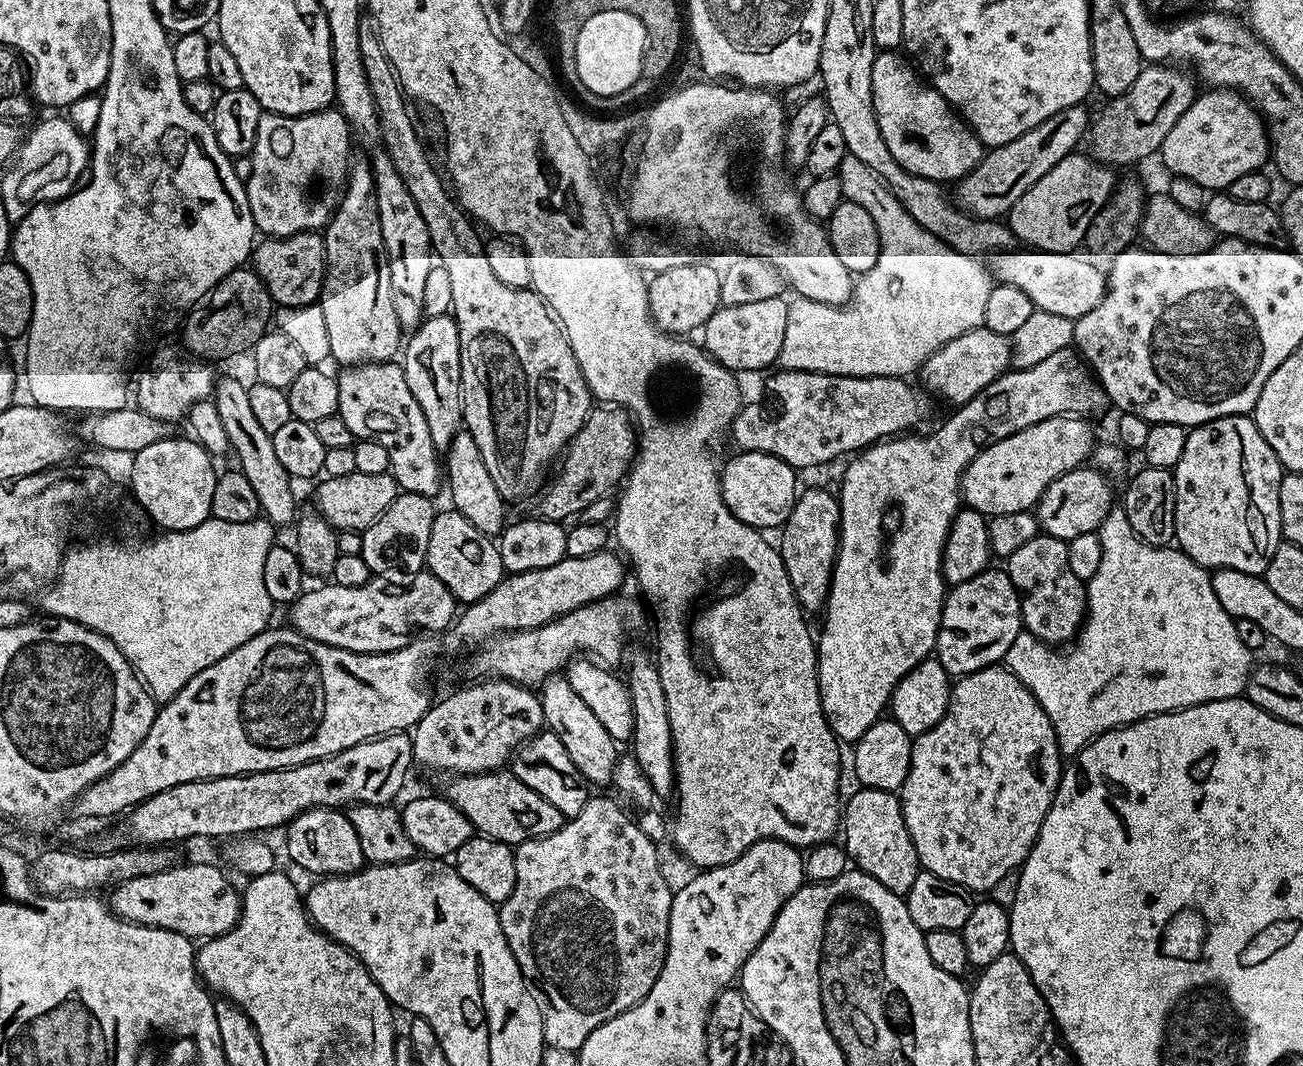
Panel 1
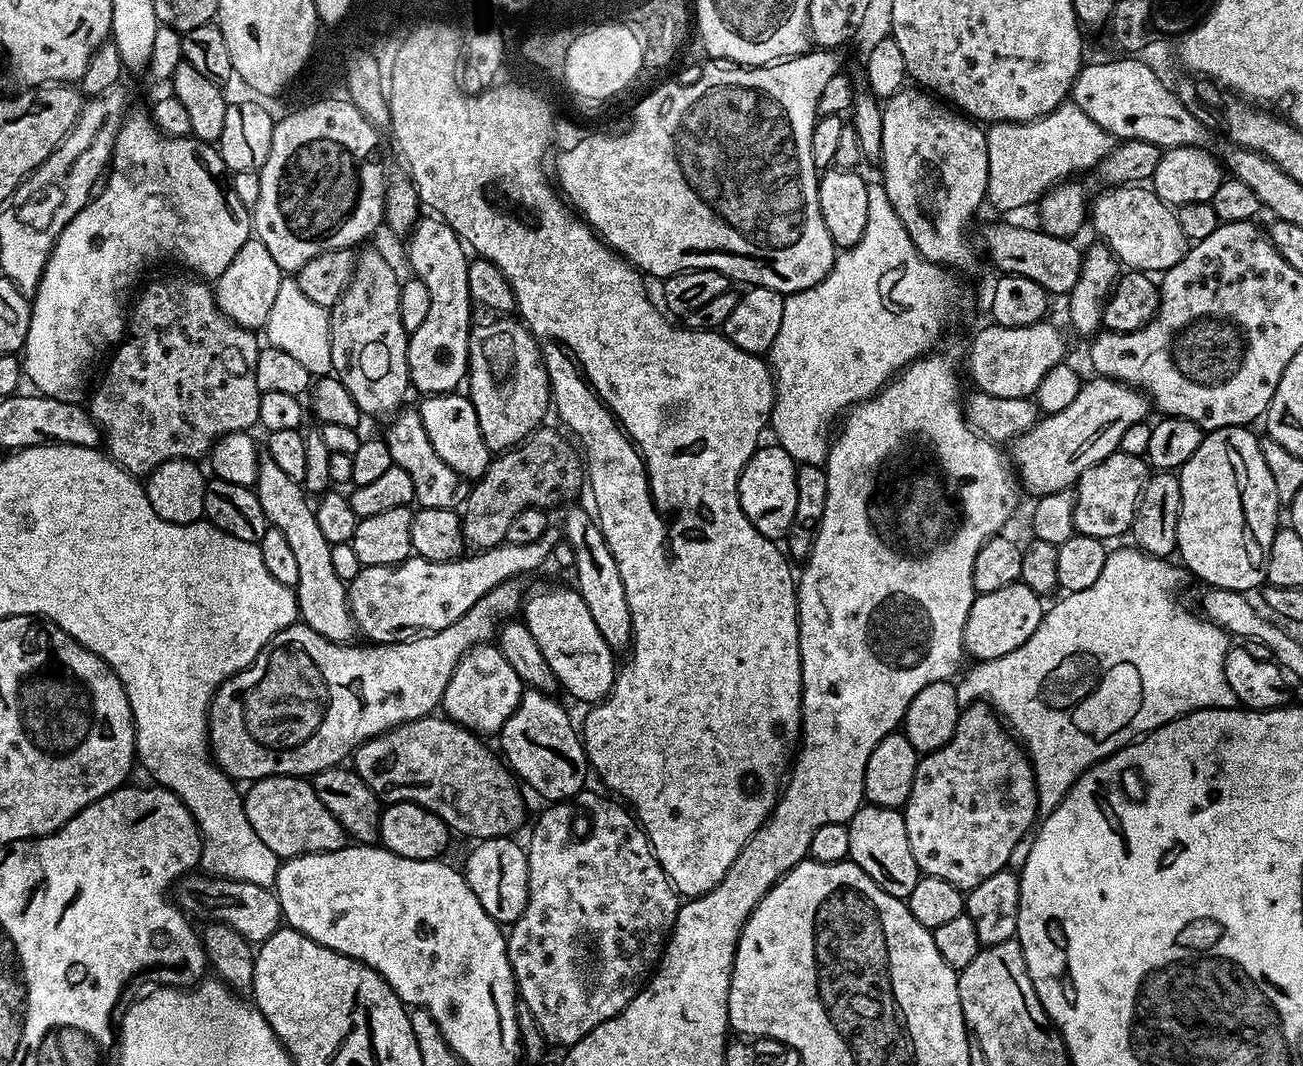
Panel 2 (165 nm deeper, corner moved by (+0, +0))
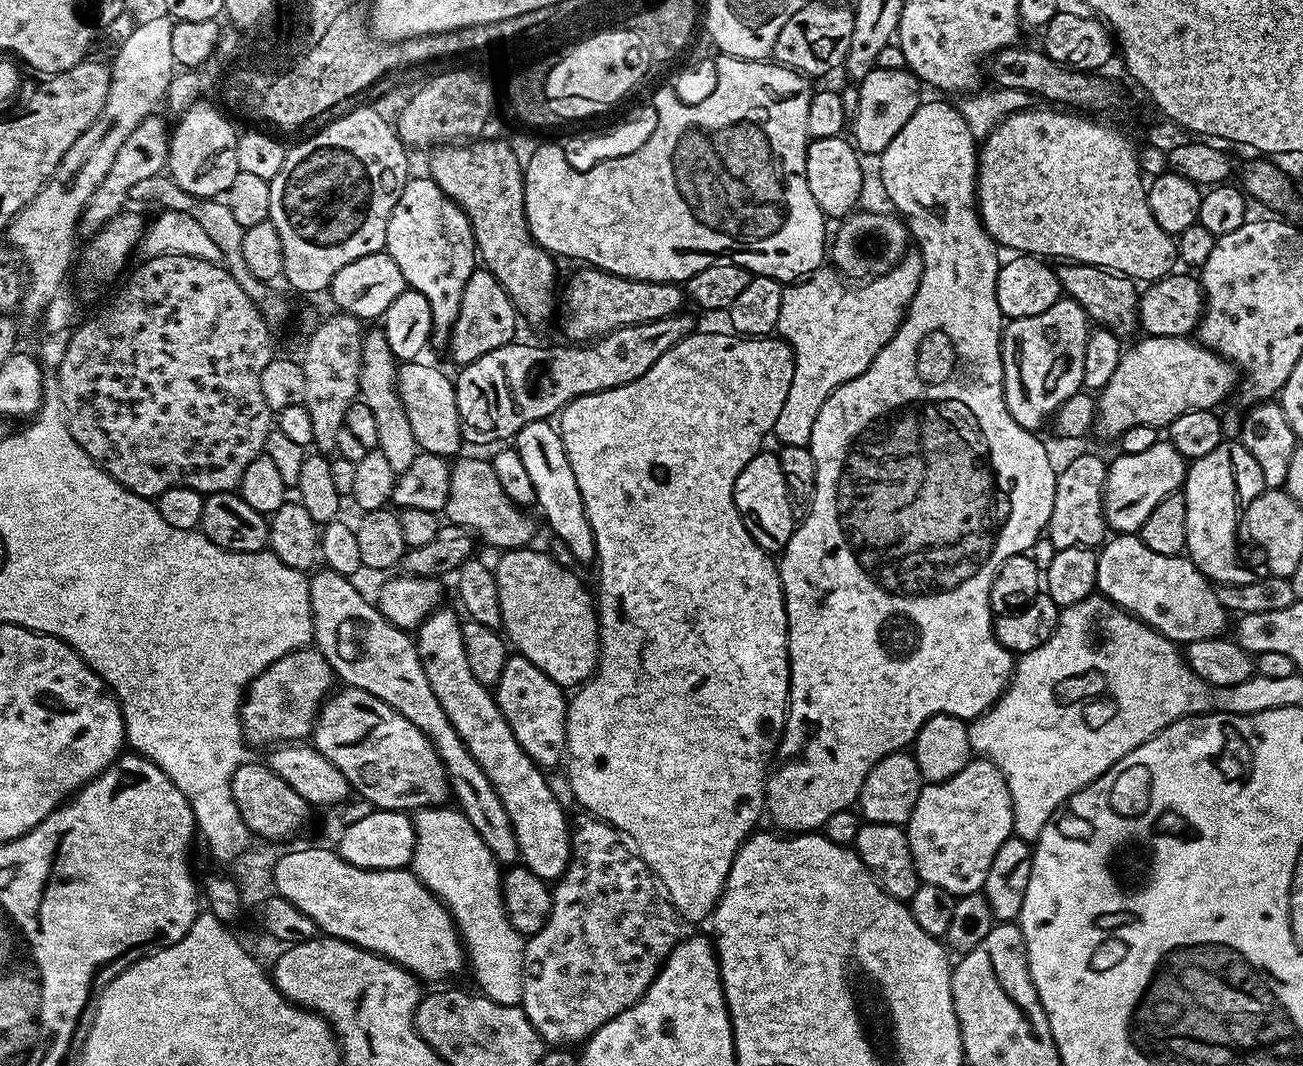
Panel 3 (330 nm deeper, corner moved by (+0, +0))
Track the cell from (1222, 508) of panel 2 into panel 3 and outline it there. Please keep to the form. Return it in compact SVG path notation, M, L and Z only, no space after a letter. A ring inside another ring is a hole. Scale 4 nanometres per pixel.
M1225 439L1210 454L1202 454L1202 458L1187 465L1182 485L1186 502L1186 555L1209 581L1217 585L1241 584L1269 575L1264 554L1259 550L1253 551L1252 564L1240 564L1240 556L1246 555L1249 548L1247 543L1240 544L1244 509L1263 491L1262 470L1258 470L1254 454L1235 439Z

